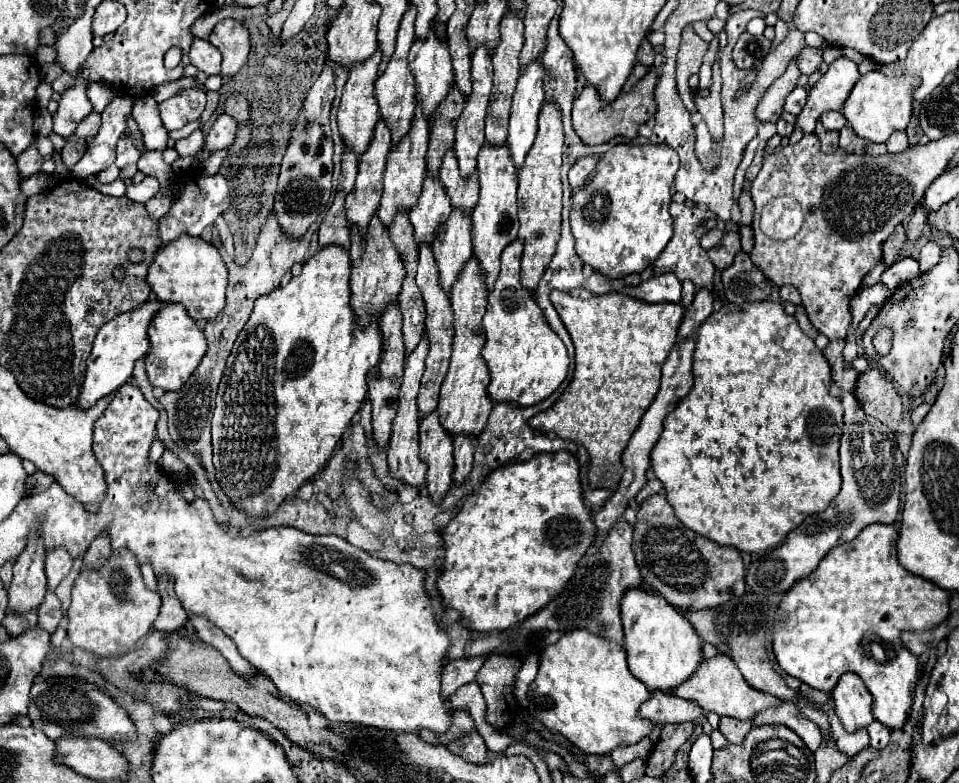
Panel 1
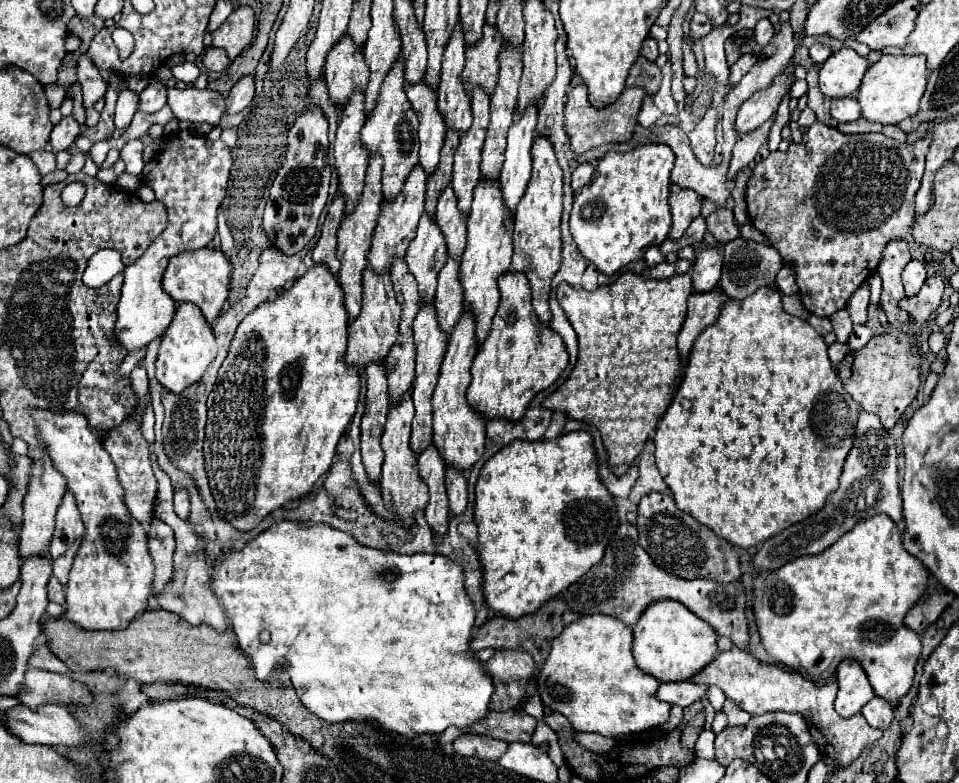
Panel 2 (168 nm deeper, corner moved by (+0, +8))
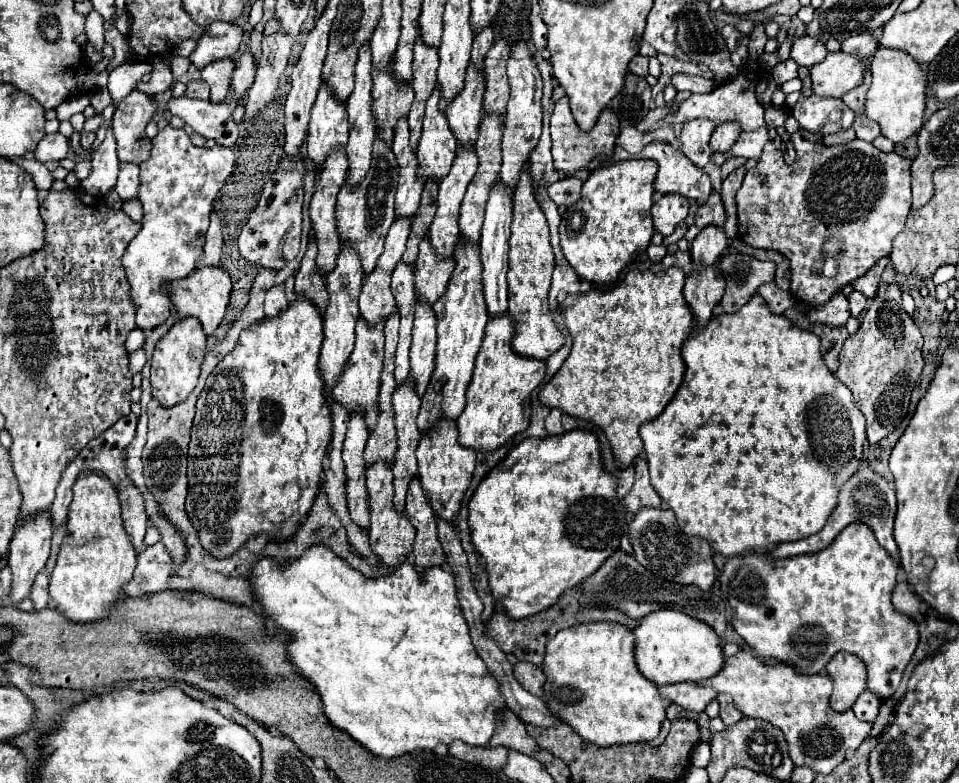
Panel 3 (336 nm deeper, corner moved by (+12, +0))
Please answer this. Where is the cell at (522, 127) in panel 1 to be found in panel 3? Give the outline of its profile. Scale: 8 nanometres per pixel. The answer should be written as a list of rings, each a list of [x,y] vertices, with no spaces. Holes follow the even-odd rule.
[[[495,181],[489,191],[489,201],[485,207],[485,223],[481,233],[481,261],[483,261],[483,293],[487,301],[489,315],[503,313],[507,309],[507,253],[509,253],[509,227],[513,215],[513,189],[503,181]]]

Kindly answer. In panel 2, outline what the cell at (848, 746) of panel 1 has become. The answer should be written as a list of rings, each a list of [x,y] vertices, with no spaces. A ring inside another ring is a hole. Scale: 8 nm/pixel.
[[[733,647],[729,651],[721,651],[715,661],[711,661],[701,673],[697,673],[693,683],[699,685],[717,685],[723,689],[723,693],[735,701],[741,709],[745,709],[751,715],[761,715],[767,711],[789,711],[789,713],[801,713],[809,725],[811,739],[819,753],[823,757],[829,757],[835,761],[835,767],[847,767],[859,753],[877,741],[881,737],[881,729],[871,727],[861,713],[853,717],[841,717],[833,709],[833,701],[837,695],[837,681],[829,681],[825,685],[817,685],[809,679],[805,679],[799,671],[783,669],[775,663],[763,663],[757,657],[753,657],[749,651],[743,651],[739,647]]]

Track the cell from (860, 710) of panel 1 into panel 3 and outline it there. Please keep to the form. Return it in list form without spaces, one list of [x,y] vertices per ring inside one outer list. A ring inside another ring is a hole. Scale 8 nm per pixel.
[[[837,653],[827,663],[827,673],[833,679],[831,709],[839,713],[851,709],[857,697],[865,691],[867,673],[863,663],[851,653]]]

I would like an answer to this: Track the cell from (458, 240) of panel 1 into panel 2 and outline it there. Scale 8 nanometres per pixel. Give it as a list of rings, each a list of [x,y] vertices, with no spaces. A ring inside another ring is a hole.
[[[447,259],[439,271],[435,309],[439,317],[439,329],[443,329],[443,333],[449,337],[463,311],[463,287],[459,283],[459,261],[455,259]]]

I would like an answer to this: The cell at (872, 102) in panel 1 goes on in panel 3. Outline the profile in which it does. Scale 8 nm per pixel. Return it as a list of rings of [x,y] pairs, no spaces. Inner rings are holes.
[[[877,49],[873,63],[873,83],[867,91],[865,99],[865,115],[867,119],[881,125],[885,137],[893,143],[901,143],[911,137],[923,125],[923,111],[925,111],[925,89],[927,81],[919,67],[919,63],[909,53],[899,53],[891,49]]]

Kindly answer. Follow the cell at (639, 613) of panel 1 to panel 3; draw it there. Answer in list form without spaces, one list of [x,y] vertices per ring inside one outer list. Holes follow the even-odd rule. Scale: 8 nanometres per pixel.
[[[659,609],[649,613],[633,629],[635,635],[635,663],[639,673],[653,681],[655,685],[671,683],[699,683],[707,677],[713,677],[723,665],[721,641],[715,631],[703,623],[671,609]]]

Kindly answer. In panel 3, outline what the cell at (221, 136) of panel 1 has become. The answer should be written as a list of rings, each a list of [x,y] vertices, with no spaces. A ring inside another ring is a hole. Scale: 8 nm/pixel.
[[[249,51],[243,53],[235,61],[235,69],[233,69],[233,77],[231,77],[231,93],[241,97],[249,91],[249,87],[253,85],[253,77],[255,77],[255,65],[257,63]]]

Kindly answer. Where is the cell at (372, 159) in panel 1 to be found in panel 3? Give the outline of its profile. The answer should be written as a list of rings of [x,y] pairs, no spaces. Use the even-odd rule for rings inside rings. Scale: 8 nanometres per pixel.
[[[347,241],[341,245],[341,251],[337,255],[335,269],[327,273],[327,291],[329,291],[329,305],[325,309],[323,321],[325,321],[325,341],[321,347],[321,373],[325,379],[325,393],[331,395],[331,385],[335,385],[335,377],[339,375],[339,369],[343,369],[343,361],[351,355],[353,343],[355,343],[355,323],[359,317],[359,285],[363,281],[363,267],[361,267],[361,257],[353,249],[353,245]]]

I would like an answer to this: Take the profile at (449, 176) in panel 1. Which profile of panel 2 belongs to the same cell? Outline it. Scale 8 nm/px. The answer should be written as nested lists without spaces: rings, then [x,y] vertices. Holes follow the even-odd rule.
[[[451,185],[439,197],[435,221],[437,221],[439,229],[443,229],[443,237],[447,241],[447,253],[451,253],[451,257],[459,259],[465,249],[465,221],[467,221],[467,217],[463,217],[461,211],[457,209],[457,197],[455,197]]]

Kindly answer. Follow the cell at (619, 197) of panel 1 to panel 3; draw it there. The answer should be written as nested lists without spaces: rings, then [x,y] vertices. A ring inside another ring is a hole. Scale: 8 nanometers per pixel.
[[[631,159],[591,171],[583,183],[581,199],[563,213],[559,227],[563,255],[581,279],[599,285],[611,283],[637,253],[649,247],[655,233],[651,205],[657,169],[653,159]]]

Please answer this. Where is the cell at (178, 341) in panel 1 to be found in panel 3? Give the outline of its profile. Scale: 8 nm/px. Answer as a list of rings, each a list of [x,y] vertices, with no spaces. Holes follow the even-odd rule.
[[[185,317],[177,321],[159,341],[151,357],[151,387],[153,397],[163,407],[173,407],[183,401],[197,385],[201,361],[205,355],[205,333],[195,317]]]

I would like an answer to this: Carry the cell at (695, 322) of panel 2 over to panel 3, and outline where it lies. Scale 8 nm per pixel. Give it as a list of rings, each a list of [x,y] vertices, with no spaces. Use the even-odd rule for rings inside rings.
[[[713,267],[707,269],[707,273],[699,273],[699,277],[693,273],[687,277],[683,295],[695,317],[697,329],[701,329],[713,317],[713,307],[721,301],[723,289],[723,277],[719,277],[719,271]]]

